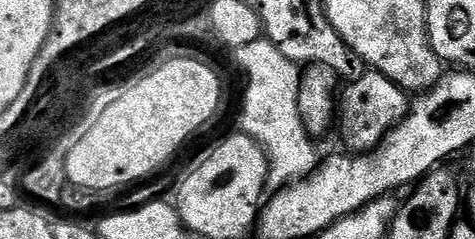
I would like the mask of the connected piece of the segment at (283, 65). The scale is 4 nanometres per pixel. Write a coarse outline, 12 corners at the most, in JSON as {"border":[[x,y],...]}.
{"border":[[269,40],[237,47],[241,133],[277,192],[310,177],[299,67]]}

